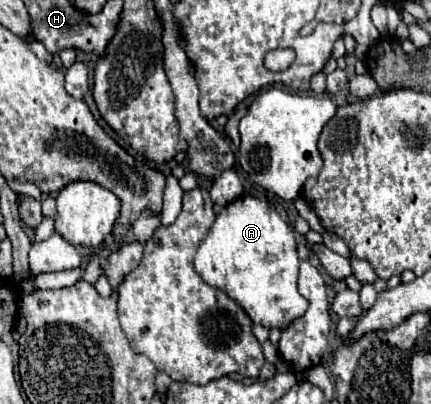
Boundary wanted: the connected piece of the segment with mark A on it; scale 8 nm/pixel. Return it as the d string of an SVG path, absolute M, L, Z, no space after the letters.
M250 195L228 203L218 213L216 221L212 223L204 243L198 247L198 253L194 257L196 273L208 285L226 291L232 299L236 299L248 311L254 323L260 323L266 329L272 329L272 327L284 329L284 325L288 325L292 319L304 315L308 301L298 293L298 287L296 287L298 265L300 265L300 259L296 253L294 229L266 201L260 201Z

